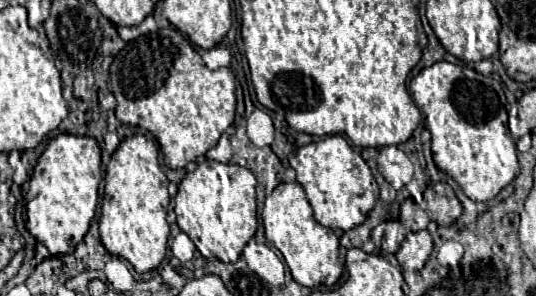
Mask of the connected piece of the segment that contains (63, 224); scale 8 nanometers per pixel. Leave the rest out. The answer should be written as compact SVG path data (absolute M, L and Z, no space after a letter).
M59 133L49 141L29 179L24 215L27 231L43 243L51 255L73 253L83 241L95 215L101 179L101 149L93 137Z

